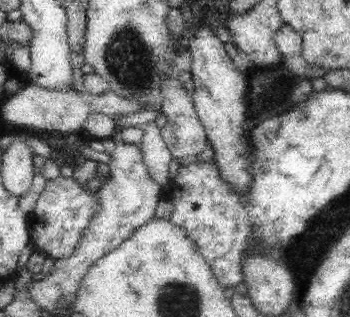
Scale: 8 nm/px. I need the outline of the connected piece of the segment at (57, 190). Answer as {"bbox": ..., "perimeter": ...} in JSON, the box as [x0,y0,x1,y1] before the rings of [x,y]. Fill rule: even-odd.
{"bbox":[27,175,98,261],"perimeter":[[[59,175],[59,178],[46,183],[35,210],[30,212],[27,218],[27,225],[32,232],[36,248],[58,261],[73,254],[75,246],[82,238],[82,232],[90,226],[90,221],[98,213],[95,208],[95,196],[87,194],[73,178],[61,178]]]}

